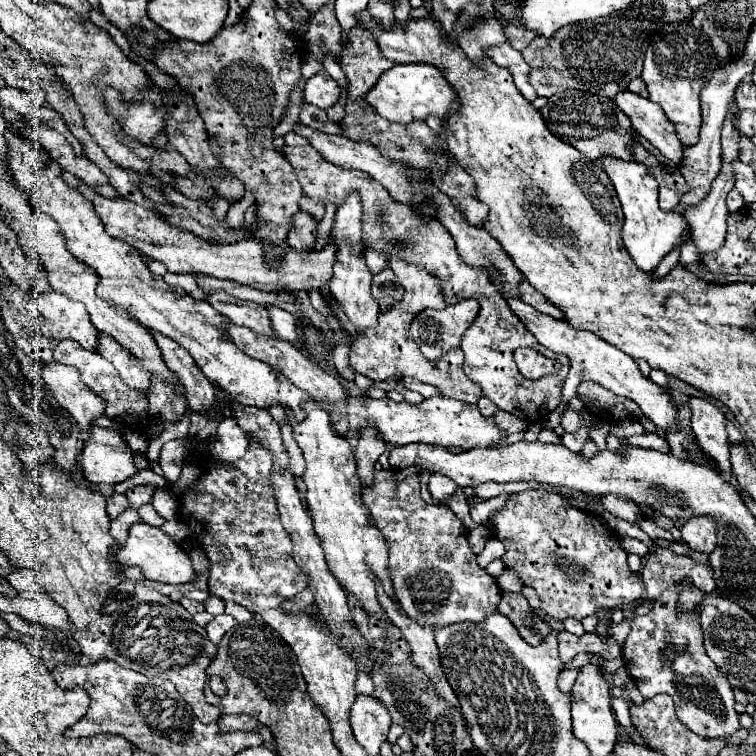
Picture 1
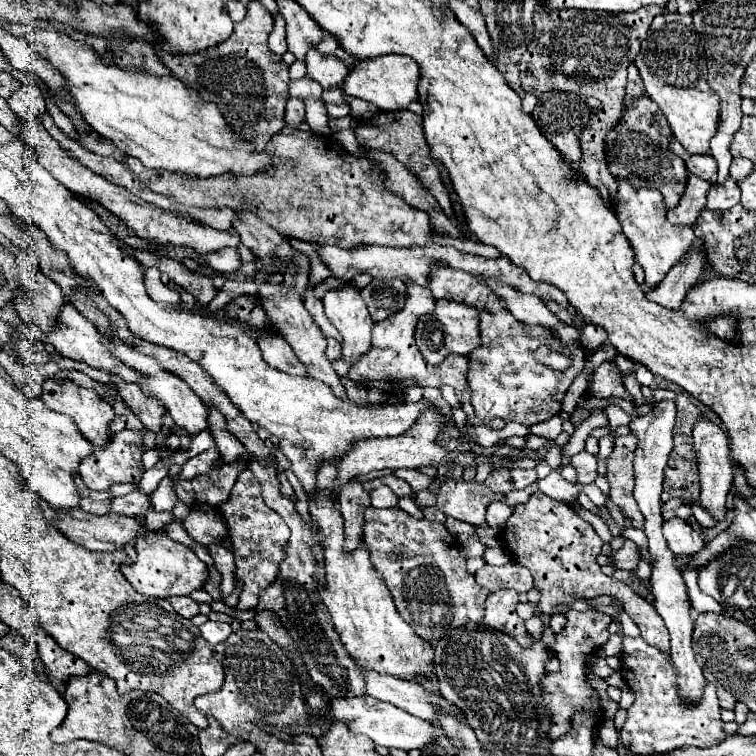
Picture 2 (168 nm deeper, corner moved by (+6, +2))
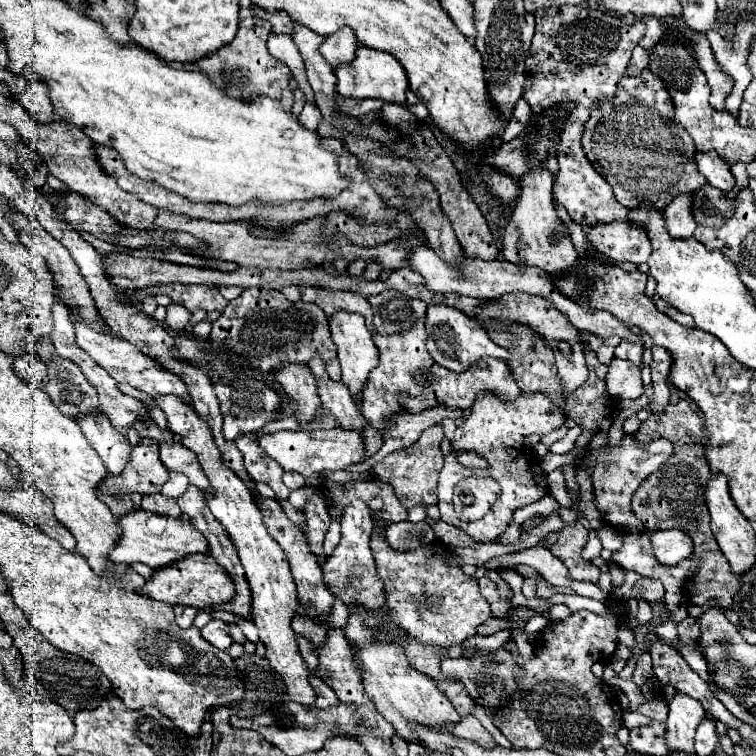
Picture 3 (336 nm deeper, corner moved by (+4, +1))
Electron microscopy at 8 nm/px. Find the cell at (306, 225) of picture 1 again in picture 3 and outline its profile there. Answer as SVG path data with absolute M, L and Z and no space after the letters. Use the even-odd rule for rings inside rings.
M246 288L238 300L230 300L220 318L212 324L210 340L214 344L226 344L232 352L248 358L246 366L262 372L276 370L282 362L308 364L314 356L328 362L336 356L328 316L312 302L290 302L282 292L268 288Z

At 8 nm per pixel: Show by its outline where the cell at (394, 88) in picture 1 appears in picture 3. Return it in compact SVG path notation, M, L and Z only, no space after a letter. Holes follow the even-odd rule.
M360 46L356 50L356 60L352 64L336 68L334 74L338 78L338 82L336 82L338 94L342 94L346 98L380 98L384 102L406 104L408 76L402 70L402 64L388 52L370 50L366 46Z

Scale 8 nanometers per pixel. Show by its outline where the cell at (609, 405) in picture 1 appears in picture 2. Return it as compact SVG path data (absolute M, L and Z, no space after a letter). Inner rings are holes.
M602 363L596 371L592 381L588 383L588 395L596 399L610 399L616 393L626 393L622 383L622 375L612 363Z

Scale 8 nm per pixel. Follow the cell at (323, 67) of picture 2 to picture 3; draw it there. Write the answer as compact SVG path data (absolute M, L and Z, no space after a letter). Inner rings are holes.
M342 28L334 36L324 38L324 42L320 44L320 54L324 56L324 60L328 60L332 68L338 68L344 64L352 64L356 48L358 42L354 32L350 28Z

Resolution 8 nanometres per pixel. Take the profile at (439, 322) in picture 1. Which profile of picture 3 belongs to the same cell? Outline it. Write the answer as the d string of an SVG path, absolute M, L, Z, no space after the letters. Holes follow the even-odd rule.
M444 304L428 306L426 332L428 332L428 352L430 352L432 360L454 372L464 372L472 362L482 366L482 362L484 362L482 358L486 358L486 356L494 356L500 360L508 358L508 352L504 348L500 348L498 344L494 344L490 334L484 328L480 328L470 316L460 312L458 308L450 308Z

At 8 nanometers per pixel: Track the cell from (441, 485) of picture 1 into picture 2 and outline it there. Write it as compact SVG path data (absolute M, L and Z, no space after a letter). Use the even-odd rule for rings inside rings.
M418 491L416 493L416 497L414 497L414 503L416 503L416 507L418 509L424 509L424 507L432 507L432 505L436 505L436 495L432 495L430 491Z

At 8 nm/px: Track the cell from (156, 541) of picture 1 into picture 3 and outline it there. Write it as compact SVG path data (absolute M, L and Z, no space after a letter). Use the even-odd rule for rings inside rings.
M192 554L184 556L184 560L176 560L176 564L168 564L168 568L156 568L152 570L152 578L146 580L140 594L166 602L170 606L182 604L182 606L196 606L196 608L208 608L214 604L224 604L234 598L234 584L228 576L228 572L218 566L212 556L208 560L208 554Z

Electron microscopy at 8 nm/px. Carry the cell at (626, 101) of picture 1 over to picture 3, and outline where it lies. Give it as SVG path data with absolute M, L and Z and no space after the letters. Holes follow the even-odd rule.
M696 152L694 160L696 160L698 170L710 185L716 186L724 192L734 188L734 176L730 174L730 166L716 152Z

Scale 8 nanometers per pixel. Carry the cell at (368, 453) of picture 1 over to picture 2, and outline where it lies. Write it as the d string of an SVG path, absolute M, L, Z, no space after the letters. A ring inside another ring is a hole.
M348 481L342 485L338 493L338 503L340 503L340 513L344 517L344 553L352 553L354 549L360 547L360 537L362 537L362 525L364 525L364 511L370 507L370 495L362 489L362 483L352 483Z

